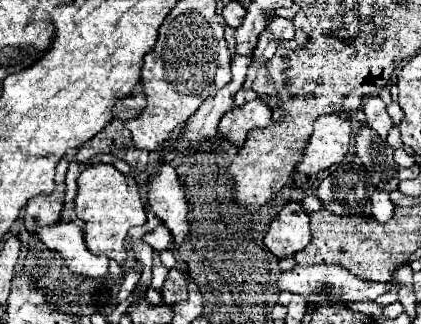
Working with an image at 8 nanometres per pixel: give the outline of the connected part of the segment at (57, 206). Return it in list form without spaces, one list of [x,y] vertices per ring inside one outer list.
[[[63,158],[57,164],[55,174],[55,190],[47,196],[35,196],[27,202],[25,212],[25,228],[33,232],[37,226],[49,226],[57,224],[63,210],[63,196],[65,196],[65,174],[67,174],[69,162]]]

